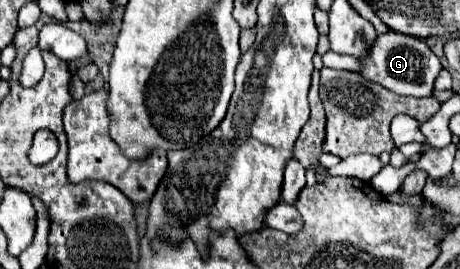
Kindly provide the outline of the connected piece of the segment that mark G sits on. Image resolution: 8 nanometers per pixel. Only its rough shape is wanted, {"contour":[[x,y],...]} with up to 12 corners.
{"contour":[[379,36],[363,78],[429,96],[441,62],[425,40]]}

